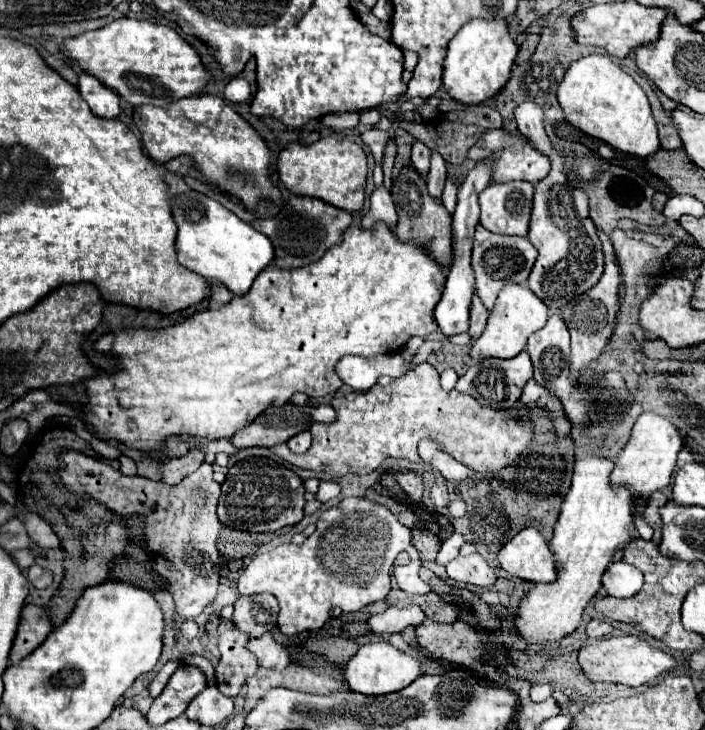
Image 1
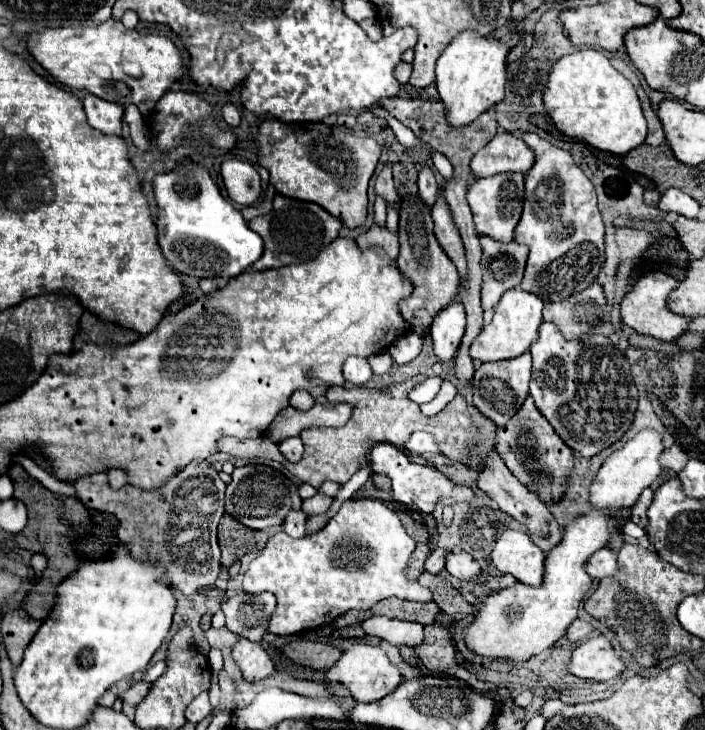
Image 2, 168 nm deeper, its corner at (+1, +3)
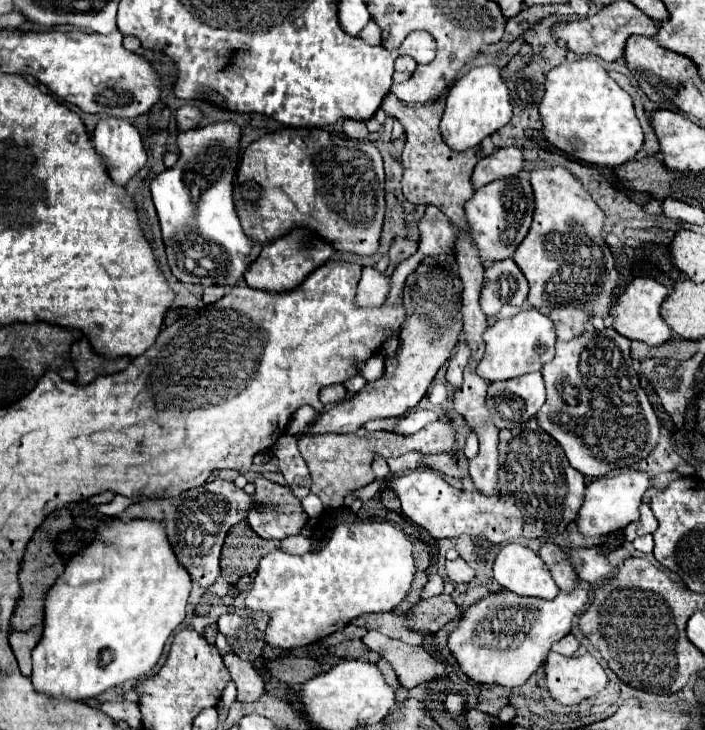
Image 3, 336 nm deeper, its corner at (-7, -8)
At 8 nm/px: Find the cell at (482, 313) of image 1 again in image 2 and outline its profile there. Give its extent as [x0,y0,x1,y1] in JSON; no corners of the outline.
[432,190,468,284]

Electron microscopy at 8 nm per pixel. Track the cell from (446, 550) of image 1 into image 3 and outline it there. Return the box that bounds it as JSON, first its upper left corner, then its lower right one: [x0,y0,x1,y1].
[420,575,444,599]

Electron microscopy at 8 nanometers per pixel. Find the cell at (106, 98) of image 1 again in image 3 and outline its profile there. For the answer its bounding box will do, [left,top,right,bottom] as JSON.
[94,119,146,187]

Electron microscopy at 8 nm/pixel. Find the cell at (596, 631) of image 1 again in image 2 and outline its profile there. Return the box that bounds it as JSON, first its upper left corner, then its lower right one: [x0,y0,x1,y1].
[566,620,594,642]

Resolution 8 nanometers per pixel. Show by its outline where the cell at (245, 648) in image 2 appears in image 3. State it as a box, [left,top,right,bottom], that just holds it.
[224,653,264,703]

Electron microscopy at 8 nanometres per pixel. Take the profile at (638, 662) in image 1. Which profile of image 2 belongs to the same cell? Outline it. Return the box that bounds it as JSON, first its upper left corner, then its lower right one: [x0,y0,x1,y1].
[568,634,626,682]

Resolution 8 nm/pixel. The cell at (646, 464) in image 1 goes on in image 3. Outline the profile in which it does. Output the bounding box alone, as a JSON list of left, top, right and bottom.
[578,471,650,535]

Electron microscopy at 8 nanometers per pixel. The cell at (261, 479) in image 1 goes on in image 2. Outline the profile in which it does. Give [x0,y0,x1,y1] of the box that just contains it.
[224,464,302,530]

